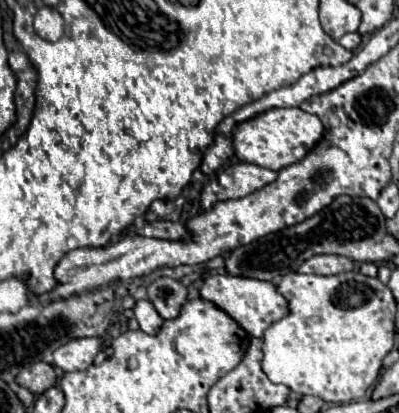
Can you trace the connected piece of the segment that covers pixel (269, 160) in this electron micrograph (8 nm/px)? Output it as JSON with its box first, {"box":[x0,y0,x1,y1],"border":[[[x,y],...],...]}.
{"box":[233,108,325,170],"border":[[[271,108],[245,122],[239,122],[233,130],[233,150],[241,162],[251,162],[269,170],[281,170],[299,162],[323,136],[325,128],[321,120],[301,108]]]}

